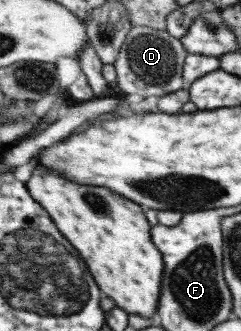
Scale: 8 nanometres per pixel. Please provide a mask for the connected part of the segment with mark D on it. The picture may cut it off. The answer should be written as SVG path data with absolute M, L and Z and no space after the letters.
M147 26L131 27L112 63L115 82L125 95L138 94L145 98L174 92L185 86L181 70L186 55L179 39L170 36L165 30L154 30Z

